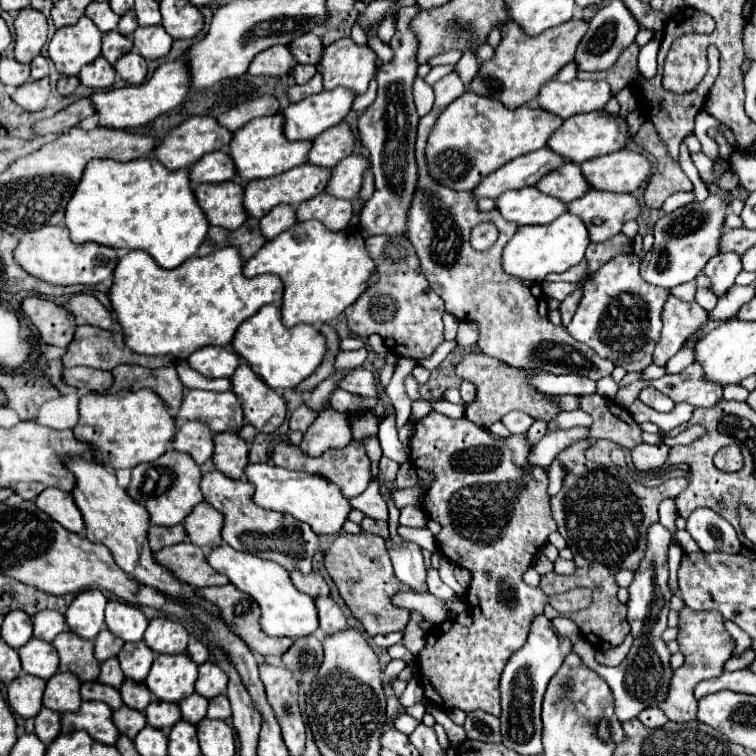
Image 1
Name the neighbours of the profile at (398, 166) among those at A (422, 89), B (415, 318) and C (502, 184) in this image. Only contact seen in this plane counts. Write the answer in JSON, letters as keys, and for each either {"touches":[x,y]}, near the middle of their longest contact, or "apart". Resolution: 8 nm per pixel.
{"A":{"touches":[413,98]},"B":{"touches":[384,234]},"C":"apart"}

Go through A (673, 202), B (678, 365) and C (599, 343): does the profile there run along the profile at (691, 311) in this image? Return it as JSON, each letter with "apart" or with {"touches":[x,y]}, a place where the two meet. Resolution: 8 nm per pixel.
{"A":"apart","B":{"touches":[683,344]},"C":{"touches":[661,328]}}

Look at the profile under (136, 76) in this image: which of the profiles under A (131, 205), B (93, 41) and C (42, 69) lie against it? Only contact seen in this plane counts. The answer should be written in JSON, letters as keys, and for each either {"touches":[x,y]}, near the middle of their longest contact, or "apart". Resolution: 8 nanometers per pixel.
{"A":"apart","B":"apart","C":"apart"}

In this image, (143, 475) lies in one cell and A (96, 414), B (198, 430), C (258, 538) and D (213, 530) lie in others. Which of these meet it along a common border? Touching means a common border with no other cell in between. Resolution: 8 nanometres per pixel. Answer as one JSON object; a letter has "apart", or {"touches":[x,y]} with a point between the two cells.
{"A":{"touches":[154,459]},"B":{"touches":[186,453]},"C":{"touches":[200,489]},"D":{"touches":[191,510]}}

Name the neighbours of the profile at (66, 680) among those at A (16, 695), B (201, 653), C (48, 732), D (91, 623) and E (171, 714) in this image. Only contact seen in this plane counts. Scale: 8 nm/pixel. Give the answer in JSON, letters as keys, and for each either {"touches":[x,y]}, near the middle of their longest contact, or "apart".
{"A":{"touches":[42,694]},"B":"apart","C":{"touches":[51,710]},"D":"apart","E":"apart"}

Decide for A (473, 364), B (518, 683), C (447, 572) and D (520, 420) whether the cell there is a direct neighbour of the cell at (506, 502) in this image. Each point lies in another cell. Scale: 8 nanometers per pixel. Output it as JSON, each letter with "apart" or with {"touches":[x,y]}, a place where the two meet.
{"A":{"touches":[475,423]},"B":{"touches":[525,640]},"C":{"touches":[449,558]},"D":{"touches":[517,433]}}

